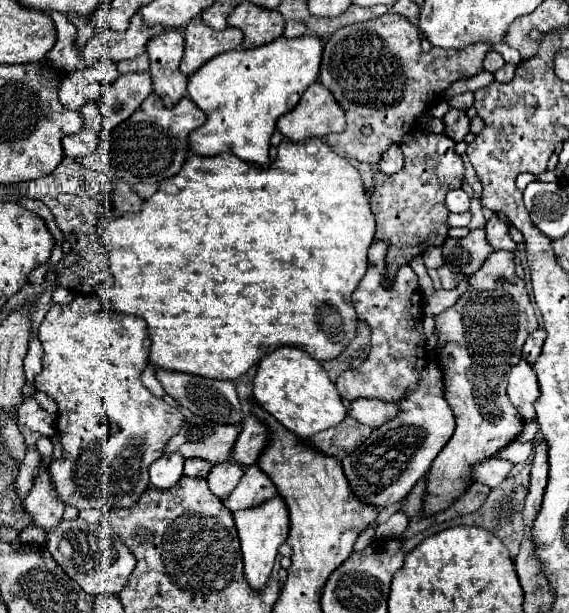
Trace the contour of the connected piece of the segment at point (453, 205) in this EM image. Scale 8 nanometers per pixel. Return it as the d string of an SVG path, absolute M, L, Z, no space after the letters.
M461 188L451 190L447 194L447 208L449 208L449 212L465 212L465 210L469 210L469 196Z

